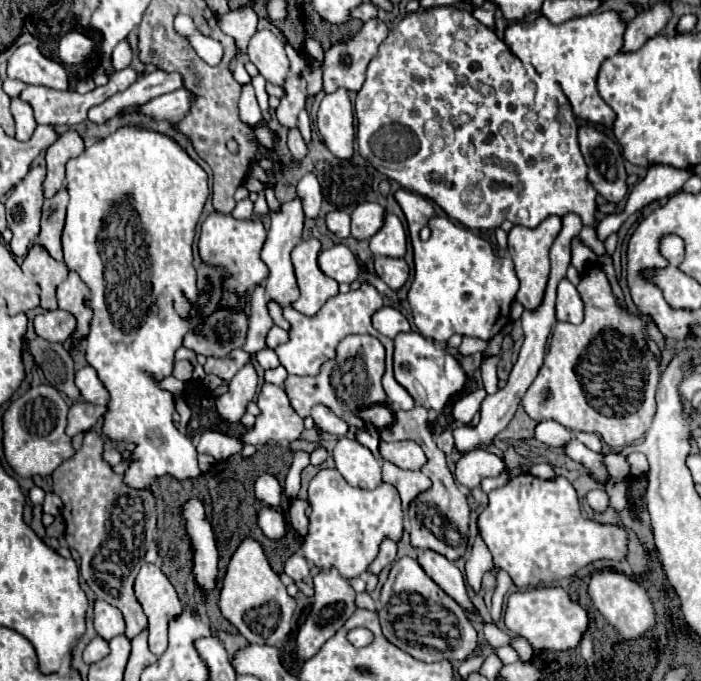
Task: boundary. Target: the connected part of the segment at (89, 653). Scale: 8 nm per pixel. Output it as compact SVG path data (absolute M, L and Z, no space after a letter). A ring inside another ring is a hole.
M94 636L92 642L86 646L84 650L84 660L88 664L94 664L98 660L102 660L106 654L110 654L110 648L108 648L108 642L102 638L102 636Z

